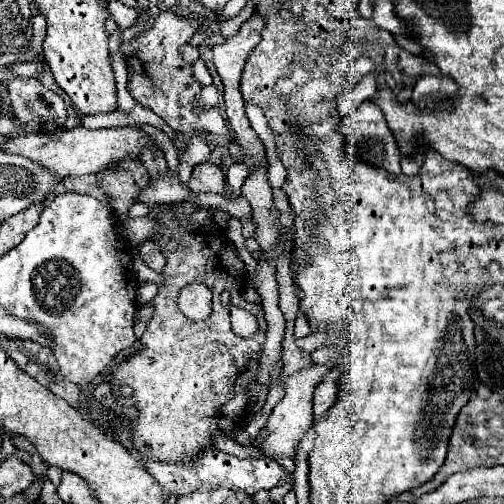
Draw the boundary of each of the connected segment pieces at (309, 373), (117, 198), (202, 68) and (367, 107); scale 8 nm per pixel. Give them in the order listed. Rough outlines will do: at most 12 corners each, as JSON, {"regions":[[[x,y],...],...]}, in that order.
{"regions":[[[324,363],[284,381],[262,449],[294,457],[314,423],[312,393],[330,371]],[[138,159],[96,175],[116,215],[128,215],[149,175]],[[202,59],[192,65],[192,75],[200,85],[212,85],[212,77]],[[364,101],[340,119],[346,157],[400,175],[402,155],[382,111]]]}

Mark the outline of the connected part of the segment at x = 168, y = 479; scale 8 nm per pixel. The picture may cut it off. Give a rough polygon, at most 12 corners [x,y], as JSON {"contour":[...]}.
{"contour":[[208,449],[188,463],[148,461],[166,497],[218,487],[276,487],[274,459],[238,459]]}

